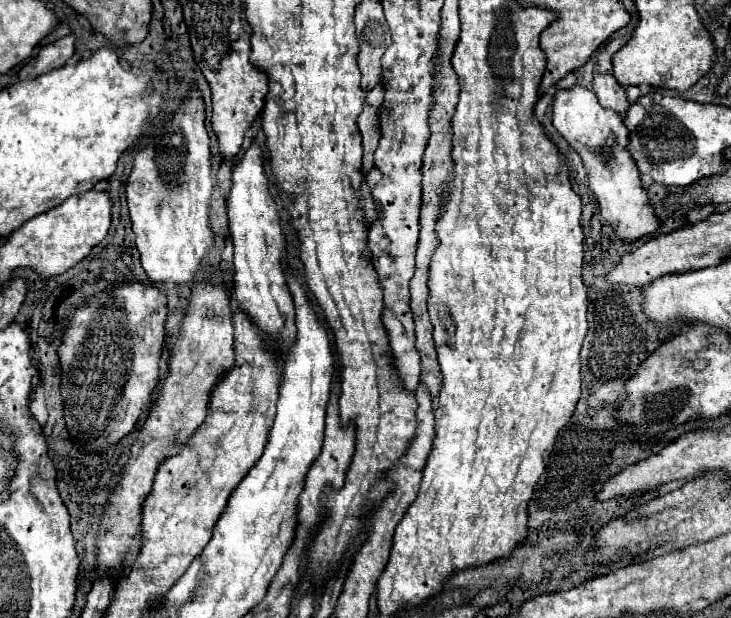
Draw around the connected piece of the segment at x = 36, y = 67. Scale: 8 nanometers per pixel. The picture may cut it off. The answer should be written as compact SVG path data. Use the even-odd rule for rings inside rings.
M70 33L70 35L66 35L66 37L62 37L62 39L54 41L54 43L44 45L38 51L38 57L28 61L20 69L18 77L20 79L32 79L32 77L36 77L40 73L46 73L50 69L56 69L56 67L64 65L74 55L74 43L76 43L76 35Z

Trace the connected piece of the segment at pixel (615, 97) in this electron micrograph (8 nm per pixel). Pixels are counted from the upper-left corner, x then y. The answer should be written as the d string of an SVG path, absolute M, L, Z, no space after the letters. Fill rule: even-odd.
M594 75L594 83L592 83L592 91L596 93L598 101L602 107L608 107L620 115L626 113L626 109L630 107L626 101L626 91L624 87L614 79L614 75Z

